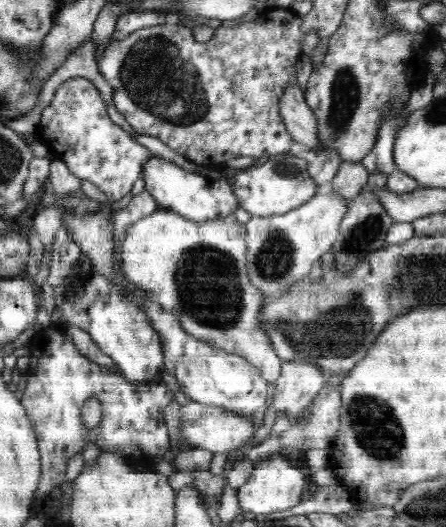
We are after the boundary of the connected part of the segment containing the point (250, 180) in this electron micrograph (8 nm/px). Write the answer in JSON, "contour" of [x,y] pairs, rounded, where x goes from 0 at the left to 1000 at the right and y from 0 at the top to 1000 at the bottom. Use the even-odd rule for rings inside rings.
{"contour":[[[641,292],[623,302],[601,304],[583,315],[540,323],[527,334],[520,362],[534,380],[534,391],[576,412],[639,406],[693,383],[713,364],[713,357],[702,336],[688,326],[688,304]]]}

